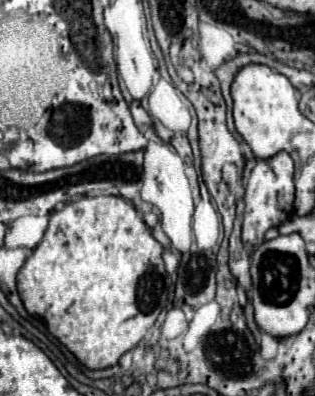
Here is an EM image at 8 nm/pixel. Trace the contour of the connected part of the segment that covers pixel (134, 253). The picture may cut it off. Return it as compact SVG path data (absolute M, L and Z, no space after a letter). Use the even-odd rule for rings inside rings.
M81 197L49 217L49 227L41 243L33 249L17 275L19 297L25 309L31 315L43 317L49 333L87 369L107 369L117 365L119 357L147 335L163 307L169 305L165 287L167 271L161 251L159 241L151 235L151 229L143 223L139 211L135 211L123 197Z

